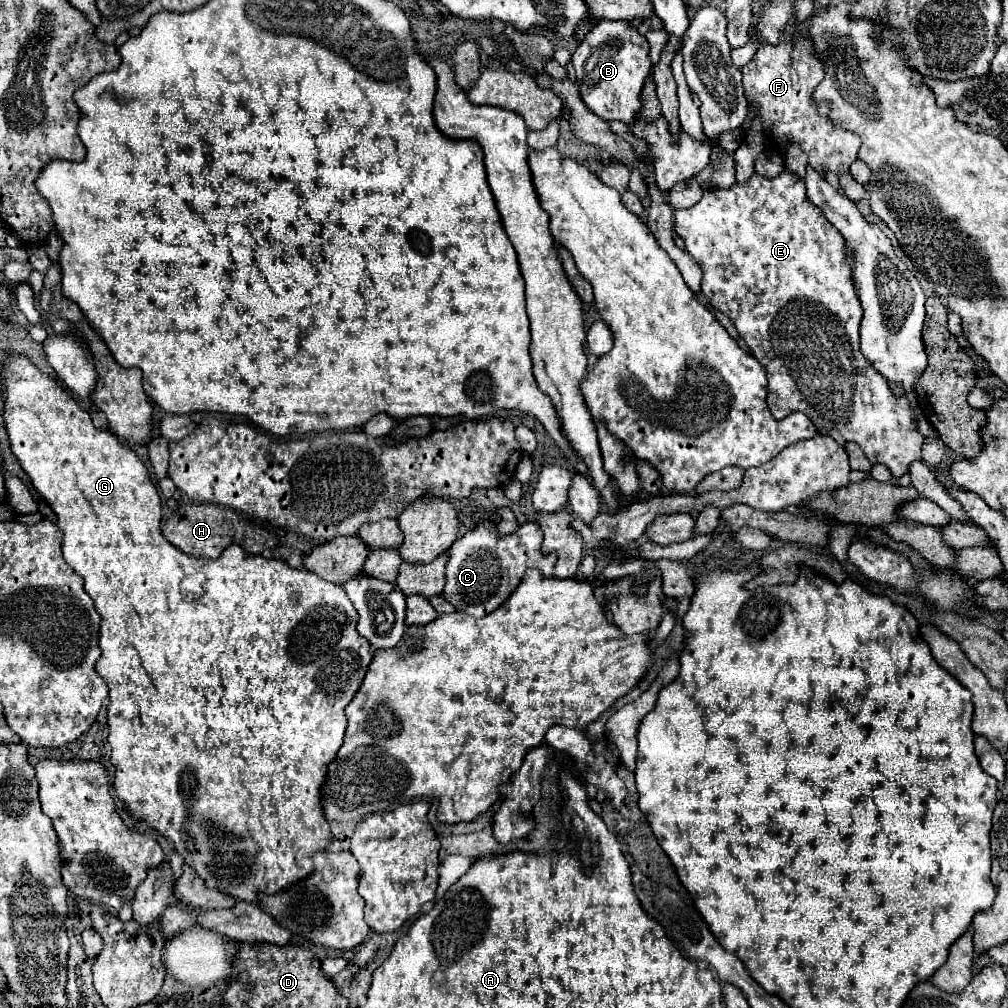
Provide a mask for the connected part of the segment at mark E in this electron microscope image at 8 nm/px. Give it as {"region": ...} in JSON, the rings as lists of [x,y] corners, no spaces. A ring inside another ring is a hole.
{"region":[[[781,172],[777,178],[769,178],[769,180],[765,176],[755,174],[755,178],[749,178],[749,182],[733,184],[731,188],[707,190],[703,194],[703,198],[695,206],[691,206],[687,210],[677,210],[675,212],[675,232],[677,232],[677,236],[681,236],[681,232],[683,232],[683,242],[685,242],[687,252],[699,262],[699,266],[703,270],[701,292],[705,294],[707,302],[713,308],[721,310],[735,324],[739,336],[745,340],[745,344],[749,346],[751,354],[765,368],[767,378],[769,378],[769,396],[767,396],[767,402],[769,402],[771,414],[777,420],[785,418],[787,414],[791,414],[795,410],[801,410],[801,412],[805,412],[815,422],[815,426],[817,426],[819,432],[835,438],[839,444],[857,442],[861,446],[861,450],[865,452],[865,456],[871,462],[885,464],[895,478],[899,478],[901,474],[905,474],[909,470],[909,464],[913,460],[921,458],[921,446],[925,442],[925,436],[919,432],[917,426],[919,426],[921,418],[925,420],[925,416],[923,416],[923,412],[919,408],[911,406],[911,400],[907,398],[907,394],[903,394],[903,396],[897,398],[891,392],[887,378],[883,378],[867,362],[867,358],[861,354],[861,348],[859,348],[859,322],[861,322],[863,310],[861,310],[861,304],[859,304],[859,298],[857,298],[855,286],[853,286],[853,264],[855,264],[855,262],[851,262],[853,252],[847,248],[847,242],[843,240],[843,236],[827,222],[827,218],[823,214],[819,214],[819,208],[813,206],[811,202],[807,202],[805,182],[799,180],[797,174],[793,174],[793,172]]]}

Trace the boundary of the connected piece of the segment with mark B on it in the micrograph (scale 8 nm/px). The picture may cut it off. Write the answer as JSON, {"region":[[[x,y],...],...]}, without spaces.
{"region":[[[599,20],[587,38],[577,46],[571,62],[577,72],[579,94],[589,110],[607,122],[635,122],[635,116],[641,108],[641,86],[651,72],[649,44],[645,36],[639,36],[637,30],[629,26],[629,22]]]}

